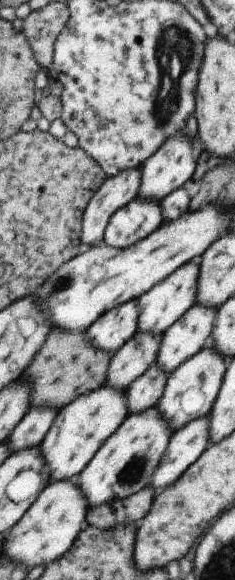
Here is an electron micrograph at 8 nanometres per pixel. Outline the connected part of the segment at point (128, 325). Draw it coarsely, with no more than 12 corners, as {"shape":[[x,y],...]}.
{"shape":[[136,300],[87,328],[95,350],[111,355],[136,333]]}

